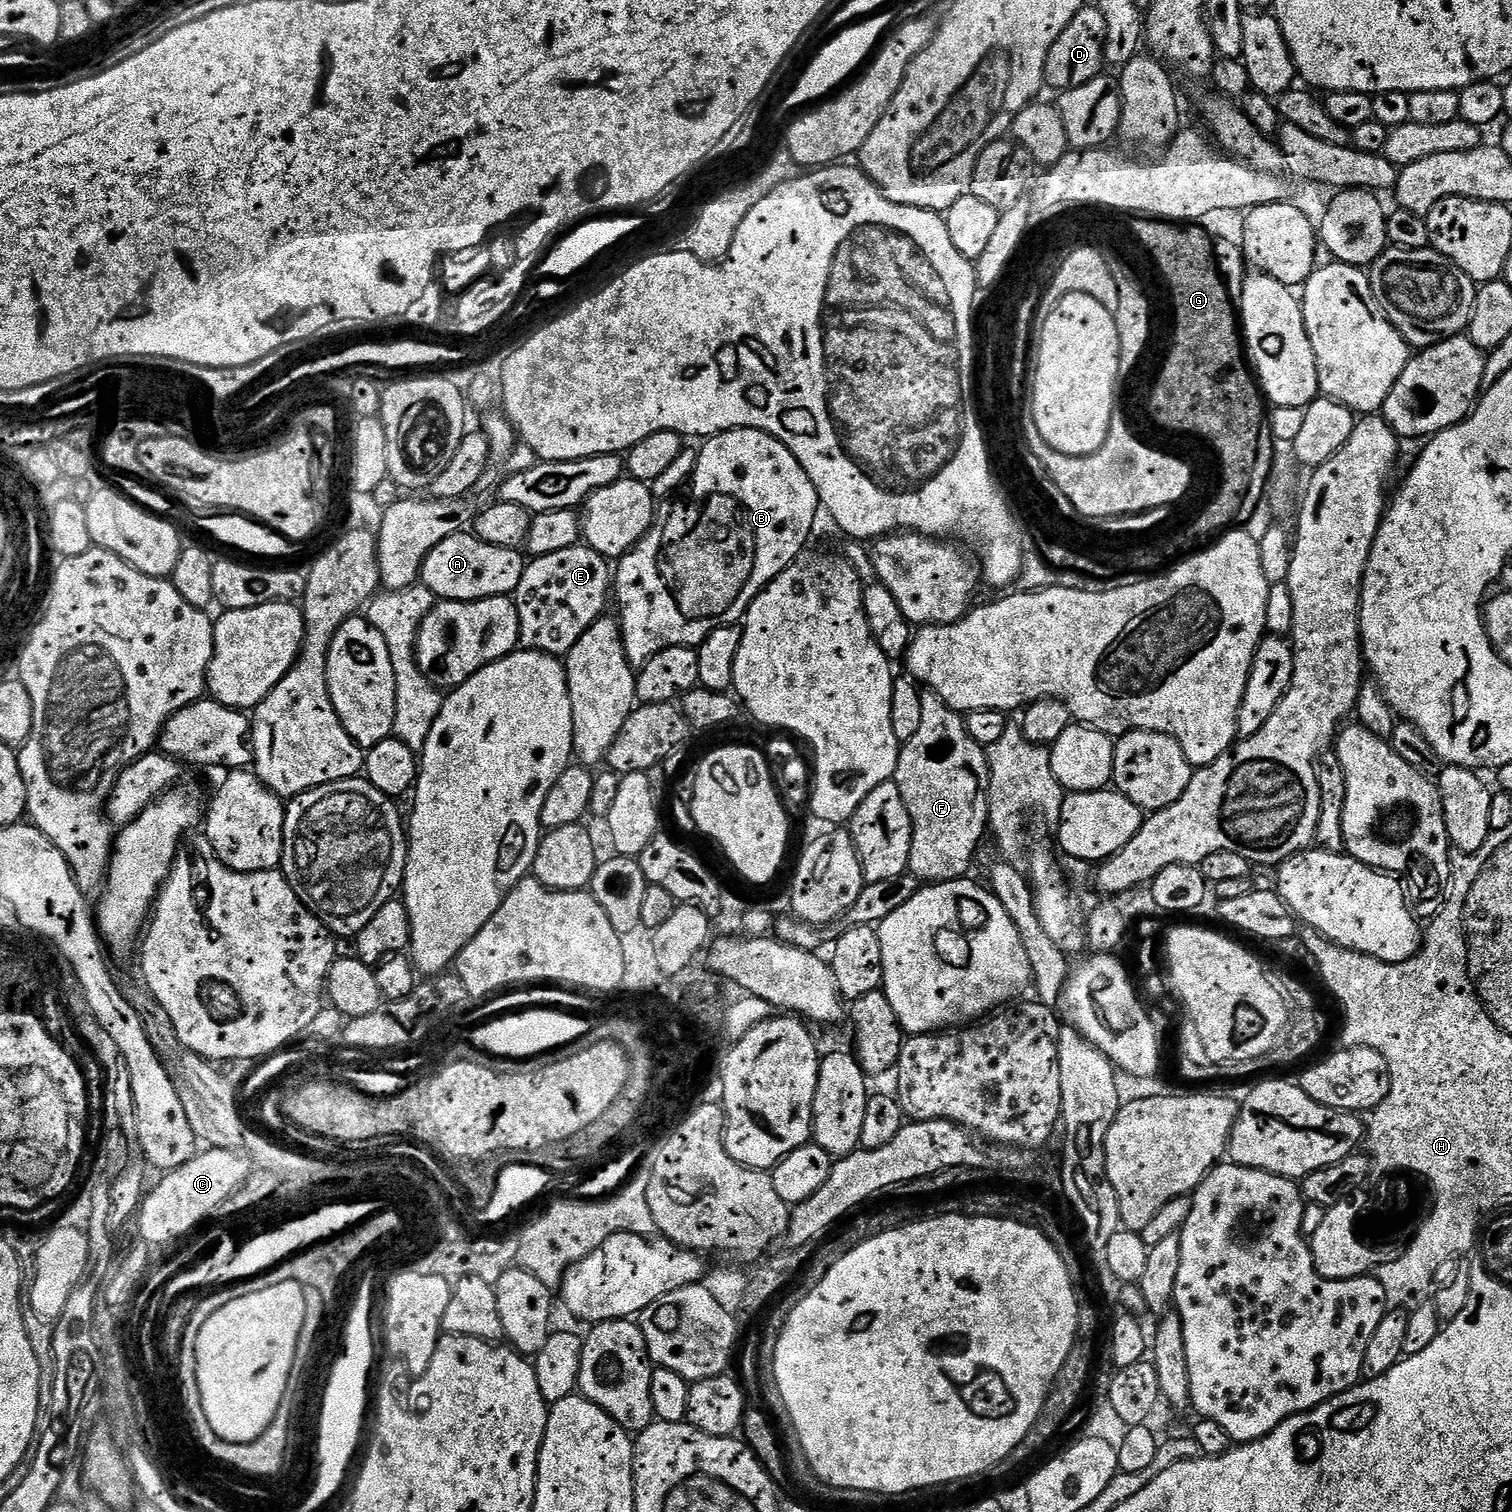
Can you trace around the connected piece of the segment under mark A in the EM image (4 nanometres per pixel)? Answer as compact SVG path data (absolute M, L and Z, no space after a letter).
M461 530L438 542L438 546L434 546L430 554L426 554L419 583L427 586L440 600L481 600L495 596L512 596L518 582L522 582L525 563L526 556L523 551L506 546L490 546L490 542L482 542L482 538L478 538L471 531Z

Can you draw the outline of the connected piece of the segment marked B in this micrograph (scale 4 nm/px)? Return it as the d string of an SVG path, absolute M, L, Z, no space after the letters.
M735 428L729 432L719 432L717 436L709 436L703 444L704 449L701 447L696 457L694 474L684 485L682 494L677 495L671 502L659 505L656 521L652 524L651 530L625 556L620 557L614 568L614 604L620 607L620 633L624 639L626 658L636 670L643 668L646 661L654 658L654 654L662 650L696 648L714 630L743 621L744 614L754 602L756 595L774 578L778 578L778 574L782 574L782 570L786 570L786 566L793 564L809 547L808 539L811 538L812 527L816 524L816 512L821 511L814 482L810 482L798 458L794 458L794 454L790 454L790 450L782 442L778 442L778 438L757 428Z

